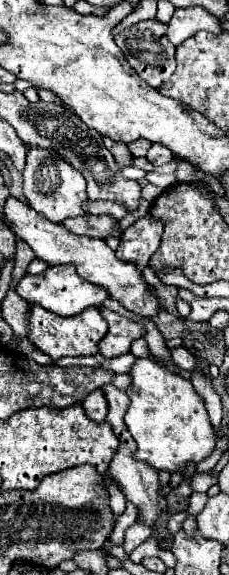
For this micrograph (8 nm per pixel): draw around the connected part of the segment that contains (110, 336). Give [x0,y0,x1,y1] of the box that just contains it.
[99,307,145,359]

